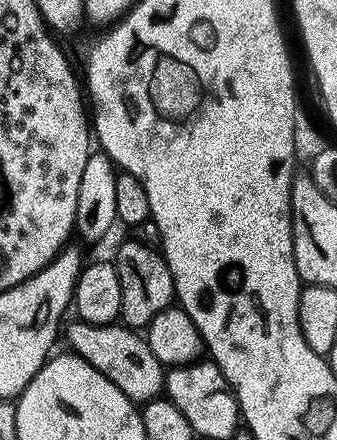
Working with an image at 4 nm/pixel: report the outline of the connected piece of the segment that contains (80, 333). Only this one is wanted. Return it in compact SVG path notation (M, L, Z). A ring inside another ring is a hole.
M70 319L63 328L63 340L69 343L68 351L83 358L103 378L115 382L123 394L134 402L148 402L158 399L165 391L166 365L151 354L151 346L140 331L127 328L120 322L111 324L88 324L86 320Z

